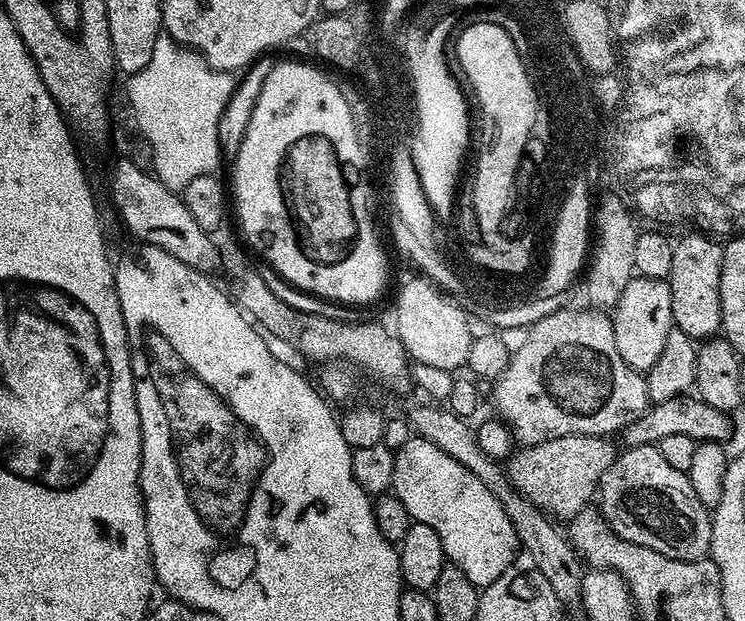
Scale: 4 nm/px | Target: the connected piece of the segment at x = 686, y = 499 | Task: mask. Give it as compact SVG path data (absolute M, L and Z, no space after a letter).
M656 444L624 448L600 479L598 500L599 496L598 511L620 539L646 546L650 550L658 550L658 554L666 554L675 560L703 560L709 555L712 537L710 509L700 501L698 494L694 494L694 486L690 486L688 474L674 470L674 466L670 466L670 462L662 458Z

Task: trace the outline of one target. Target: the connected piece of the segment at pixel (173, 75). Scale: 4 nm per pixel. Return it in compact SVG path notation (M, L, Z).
M161 34L154 42L154 54L142 70L131 73L128 80L128 100L132 103L132 112L136 115L136 124L140 127L139 135L149 140L153 146L154 175L167 188L183 190L194 178L206 175L215 169L216 133L220 130L220 120L226 115L226 109L220 100L233 99L232 91L236 88L237 77L231 72L220 72L211 68L203 56L192 48L186 48L174 37Z

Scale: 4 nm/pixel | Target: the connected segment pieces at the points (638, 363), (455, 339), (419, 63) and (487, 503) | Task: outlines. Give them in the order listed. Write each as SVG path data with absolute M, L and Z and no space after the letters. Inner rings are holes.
M639 274L633 275L632 281L622 290L616 307L611 309L610 319L614 342L622 362L635 372L644 374L658 362L662 346L672 329L672 291L667 280L655 280Z
M416 274L400 288L396 296L395 335L400 338L400 345L417 364L438 366L441 370L455 373L468 363L470 346L468 329L464 318L457 308L452 308L446 301L446 294L423 275Z
M442 18L435 27L436 32L429 37L428 44L416 52L416 84L420 84L420 120L424 120L424 132L416 136L411 143L412 160L416 167L422 190L437 221L448 220L452 216L452 203L456 200L456 179L460 176L460 163L464 160L464 151L468 148L468 104L452 77L450 68L440 68L440 56L445 53L440 48L440 36L450 36L453 31Z
M413 435L406 446L395 449L395 453L391 491L400 499L402 506L406 506L409 517L415 523L430 526L430 530L438 534L447 563L458 566L458 570L462 570L462 574L466 574L466 578L470 578L470 582L474 582L480 590L490 586L494 578L515 565L512 563L516 560L518 537L514 526L500 499L489 490L483 480L476 477L475 471L469 465L467 468L462 461L455 460L457 457L453 453L442 450L434 442L417 435Z

